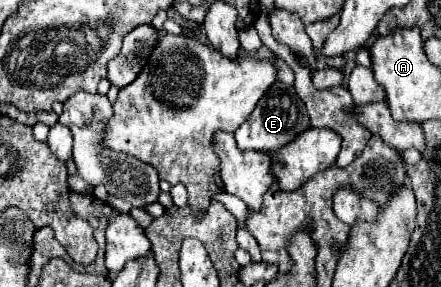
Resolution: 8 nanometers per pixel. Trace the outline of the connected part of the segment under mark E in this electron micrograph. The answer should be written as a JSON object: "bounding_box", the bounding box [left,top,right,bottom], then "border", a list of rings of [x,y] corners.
{"bounding_box":[235,81,311,153],"border":[[[275,81],[275,85],[271,85],[271,89],[261,97],[255,111],[235,131],[235,141],[237,141],[239,149],[243,149],[243,151],[267,153],[267,151],[281,149],[283,145],[289,145],[297,135],[301,135],[309,127],[311,127],[311,119],[309,119],[307,107],[303,105],[303,101],[299,101],[295,87]]]}

